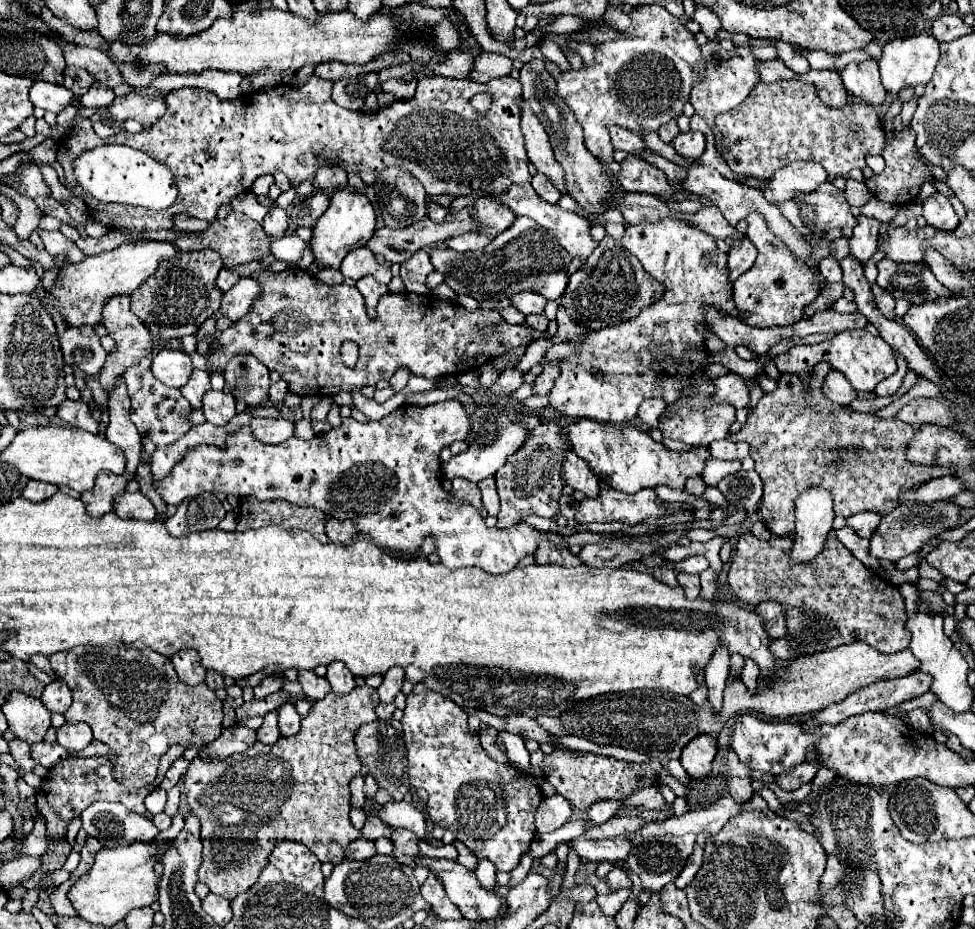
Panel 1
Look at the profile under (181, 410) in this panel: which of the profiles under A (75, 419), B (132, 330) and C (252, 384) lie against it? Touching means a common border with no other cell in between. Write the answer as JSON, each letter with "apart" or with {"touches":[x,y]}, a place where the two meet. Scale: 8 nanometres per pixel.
{"A":"apart","B":{"touches":[129,368]},"C":"apart"}

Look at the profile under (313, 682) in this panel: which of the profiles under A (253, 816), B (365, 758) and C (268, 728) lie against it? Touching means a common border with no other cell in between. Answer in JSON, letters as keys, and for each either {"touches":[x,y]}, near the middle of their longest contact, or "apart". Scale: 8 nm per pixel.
{"A":{"touches":[322,698]},"B":"apart","C":"apart"}

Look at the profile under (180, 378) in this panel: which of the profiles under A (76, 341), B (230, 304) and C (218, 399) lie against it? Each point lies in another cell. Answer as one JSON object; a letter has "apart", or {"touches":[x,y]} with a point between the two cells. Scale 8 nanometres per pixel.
{"A":"apart","B":"apart","C":"apart"}

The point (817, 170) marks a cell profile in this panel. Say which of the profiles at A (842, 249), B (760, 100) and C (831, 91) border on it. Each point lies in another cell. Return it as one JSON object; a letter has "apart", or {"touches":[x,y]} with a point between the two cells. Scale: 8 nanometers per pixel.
{"A":"apart","B":{"touches":[803,160]},"C":"apart"}

